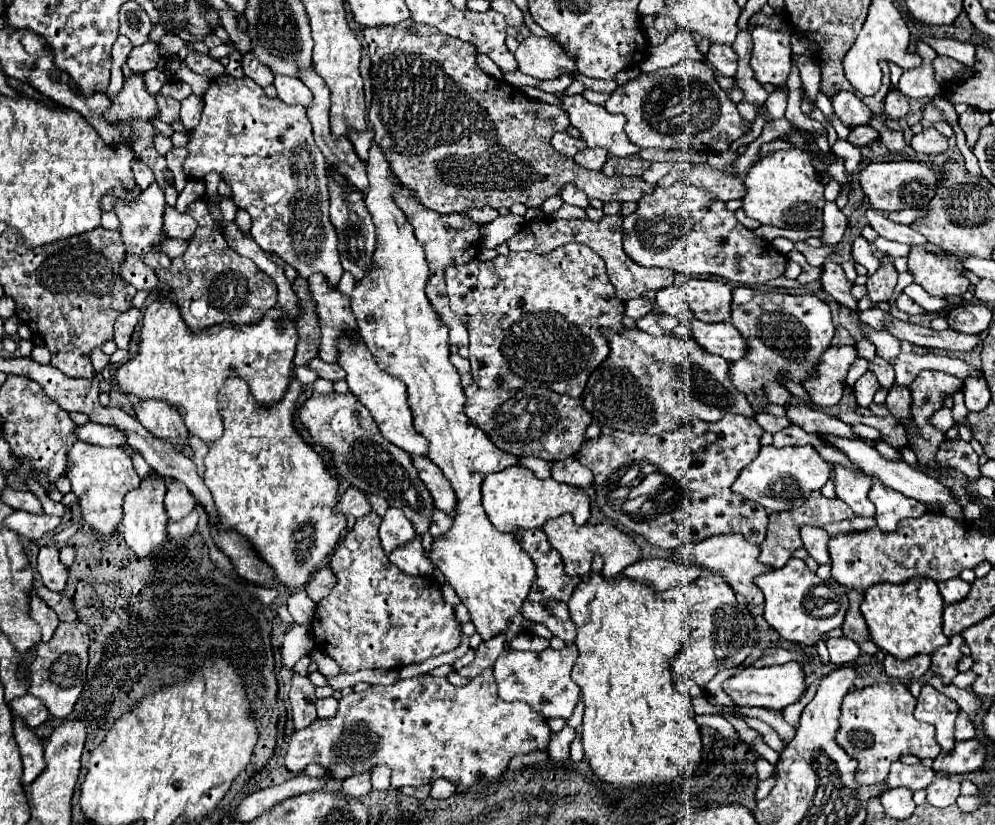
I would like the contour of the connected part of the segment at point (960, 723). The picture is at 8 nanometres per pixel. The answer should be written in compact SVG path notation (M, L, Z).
M959 715L957 723L955 723L955 739L965 741L965 739L971 739L971 737L975 737L973 723L965 715Z

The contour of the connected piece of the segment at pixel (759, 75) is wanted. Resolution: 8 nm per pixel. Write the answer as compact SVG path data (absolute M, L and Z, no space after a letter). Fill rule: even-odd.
M753 27L753 53L751 69L755 79L765 85L785 85L791 73L791 35L783 31L771 31L767 27Z

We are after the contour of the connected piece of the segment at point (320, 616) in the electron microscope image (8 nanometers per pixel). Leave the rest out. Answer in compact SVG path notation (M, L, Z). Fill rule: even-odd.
M371 511L359 517L355 527L343 535L327 565L337 577L337 585L331 589L331 595L317 603L311 621L311 633L313 639L317 639L317 647L321 651L325 647L325 653L339 663L343 673L355 673L359 669L399 669L453 651L461 643L461 623L455 619L455 607L445 603L439 583L435 579L403 575L403 571L387 559L379 543L379 523L381 517Z

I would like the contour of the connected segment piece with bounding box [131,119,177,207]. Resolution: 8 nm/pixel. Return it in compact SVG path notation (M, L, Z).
M141 119L131 121L131 151L135 159L147 163L147 167L153 171L157 185L163 187L165 191L167 205L173 207L177 201L177 191L175 191L175 185L169 185L165 181L165 175L163 175L163 171L167 169L165 157L155 151L153 135L155 135L155 127L149 121L141 121Z

